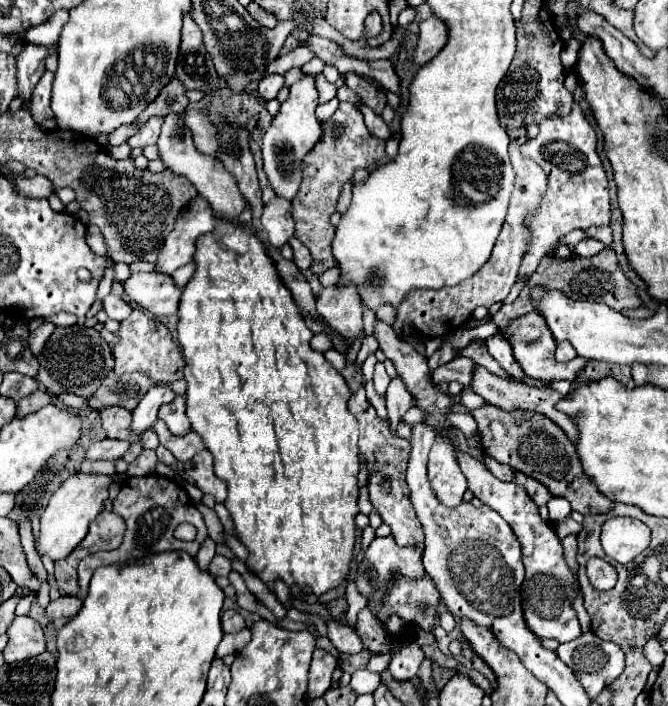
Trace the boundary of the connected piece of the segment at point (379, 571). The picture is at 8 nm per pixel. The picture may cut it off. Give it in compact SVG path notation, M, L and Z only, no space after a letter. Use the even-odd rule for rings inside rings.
M376 536L364 554L364 562L372 568L370 578L376 588L388 584L396 574L408 578L424 576L422 552L416 546L398 546L392 536Z

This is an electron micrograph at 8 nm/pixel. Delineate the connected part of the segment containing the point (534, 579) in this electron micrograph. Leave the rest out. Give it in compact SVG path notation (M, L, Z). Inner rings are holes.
M450 438L450 442L456 448L456 460L468 480L468 488L476 498L482 500L482 504L496 510L512 528L516 534L520 546L522 546L522 562L526 568L526 578L522 582L522 606L524 606L524 622L528 622L528 628L538 638L554 638L558 642L568 642L580 636L580 624L576 618L576 612L572 608L572 602L576 598L576 574L568 568L564 560L564 548L562 540L556 536L556 528L552 522L542 520L538 514L538 508L528 498L528 492L514 484L514 482L502 482L474 456L462 452L458 444Z

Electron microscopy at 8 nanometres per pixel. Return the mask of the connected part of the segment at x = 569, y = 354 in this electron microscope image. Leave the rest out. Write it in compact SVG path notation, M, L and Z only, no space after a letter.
M558 342L558 348L556 348L556 360L558 362L570 362L576 358L576 350L572 350L572 344L570 342Z

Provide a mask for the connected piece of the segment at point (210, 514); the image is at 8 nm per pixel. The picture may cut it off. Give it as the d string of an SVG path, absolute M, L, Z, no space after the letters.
M198 502L196 508L202 512L204 516L204 524L208 528L208 536L214 540L214 542L224 542L224 536L222 536L222 524L216 516L216 512L212 508L208 508L204 502Z

